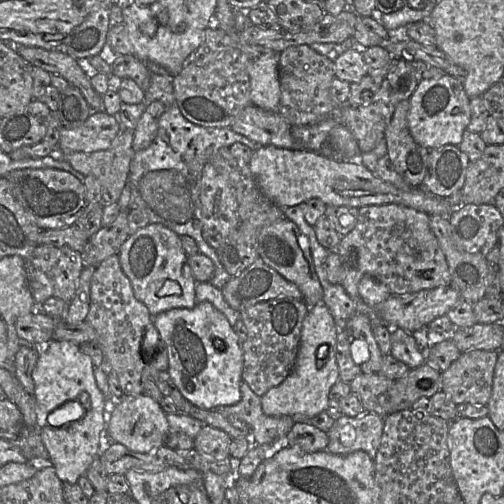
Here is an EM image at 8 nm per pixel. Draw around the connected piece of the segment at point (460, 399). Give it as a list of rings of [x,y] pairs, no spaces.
[[[470,350],[462,353],[441,373],[441,390],[457,406],[462,403],[487,405],[493,385],[498,352]]]

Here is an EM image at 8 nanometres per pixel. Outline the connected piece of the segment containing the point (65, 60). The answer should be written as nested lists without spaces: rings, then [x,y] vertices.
[[[18,46],[17,53],[33,67],[37,66],[50,74],[66,79],[78,88],[87,101],[92,113],[105,111],[102,95],[93,88],[87,67],[62,50],[46,50],[39,47]]]

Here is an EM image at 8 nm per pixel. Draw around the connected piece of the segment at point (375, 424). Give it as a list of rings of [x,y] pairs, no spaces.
[[[372,412],[356,417],[343,415],[327,432],[329,443],[325,450],[336,455],[362,450],[375,460],[384,430],[384,418]]]

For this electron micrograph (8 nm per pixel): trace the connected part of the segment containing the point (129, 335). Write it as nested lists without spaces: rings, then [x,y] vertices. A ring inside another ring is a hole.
[[[119,255],[106,258],[96,267],[90,294],[90,310],[86,320],[97,333],[108,370],[118,375],[124,395],[142,394],[146,381],[154,380],[155,374],[160,371],[168,371],[168,351],[160,339],[151,357],[146,355],[144,337],[148,325],[153,324],[153,317],[149,309],[136,299],[131,282],[121,268]]]

